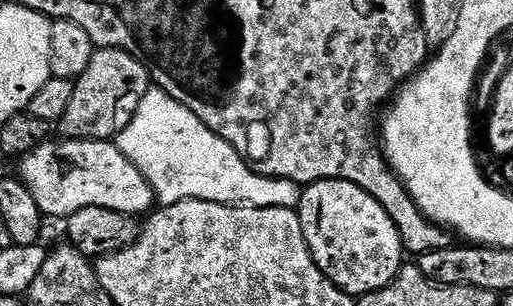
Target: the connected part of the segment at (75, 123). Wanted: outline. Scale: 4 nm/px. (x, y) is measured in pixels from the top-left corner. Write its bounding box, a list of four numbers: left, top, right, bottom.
[57,49,152,142]

